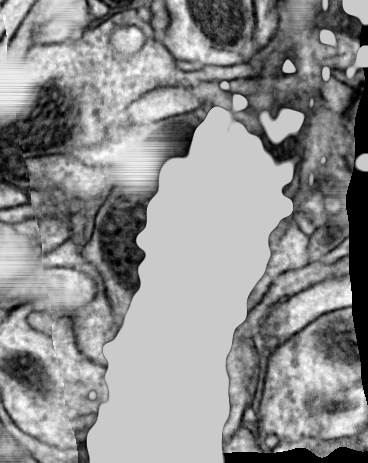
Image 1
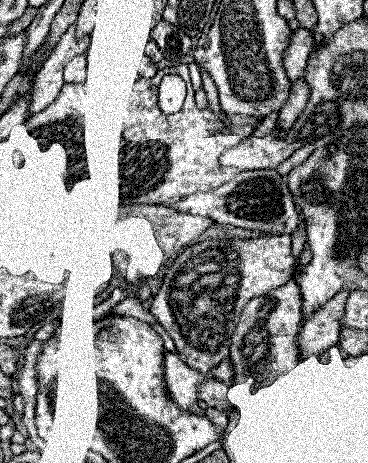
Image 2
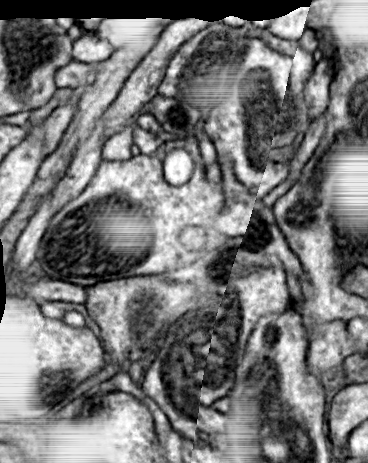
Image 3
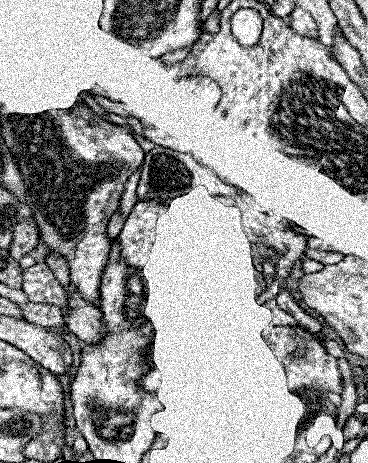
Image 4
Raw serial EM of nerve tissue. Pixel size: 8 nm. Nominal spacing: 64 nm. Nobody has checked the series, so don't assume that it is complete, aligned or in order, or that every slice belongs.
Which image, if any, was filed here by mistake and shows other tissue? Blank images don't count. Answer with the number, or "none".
none

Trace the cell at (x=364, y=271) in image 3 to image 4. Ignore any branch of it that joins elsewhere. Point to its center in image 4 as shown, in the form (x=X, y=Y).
(x=25, y=238)

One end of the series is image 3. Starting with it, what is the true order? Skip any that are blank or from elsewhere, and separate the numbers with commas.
3, 2, 4, 1

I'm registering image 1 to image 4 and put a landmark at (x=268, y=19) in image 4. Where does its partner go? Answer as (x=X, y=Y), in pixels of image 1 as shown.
(x=100, y=32)

